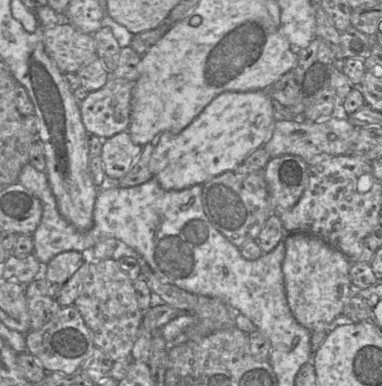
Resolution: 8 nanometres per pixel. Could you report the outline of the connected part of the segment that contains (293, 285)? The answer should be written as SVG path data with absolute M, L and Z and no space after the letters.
M286 233L282 263L286 298L294 318L309 331L331 330L331 324L342 315L345 304L354 294L350 281L351 260L338 248L309 233Z

